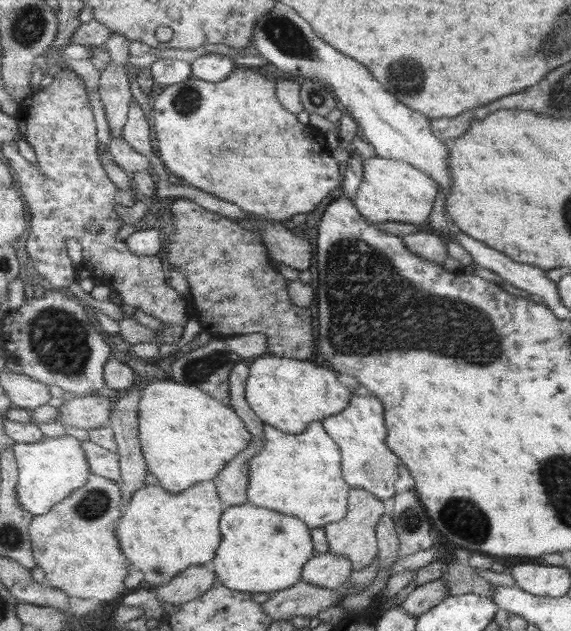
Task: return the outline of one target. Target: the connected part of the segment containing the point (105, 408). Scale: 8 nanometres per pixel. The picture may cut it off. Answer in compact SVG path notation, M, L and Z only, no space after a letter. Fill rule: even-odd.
M75 396L60 407L60 422L65 426L88 431L108 427L111 420L111 402L103 396Z

